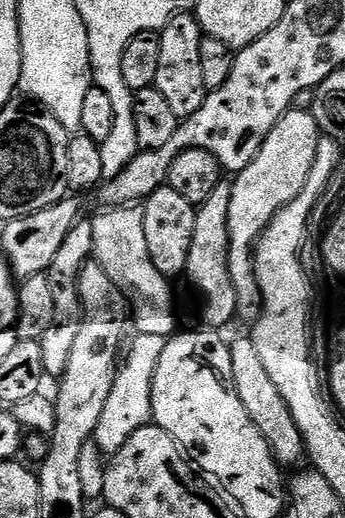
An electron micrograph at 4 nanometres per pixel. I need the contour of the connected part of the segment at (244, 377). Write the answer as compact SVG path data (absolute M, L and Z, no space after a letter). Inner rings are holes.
M252 337L232 339L229 351L231 352L231 372L235 380L235 392L239 392L239 400L243 408L247 408L247 416L263 432L263 440L271 448L273 457L282 467L300 467L306 461L305 441L299 432L299 428L289 415L289 409L284 400L279 396L275 384L271 384L271 376L267 368L263 368L263 360L259 360L259 351L255 349Z

